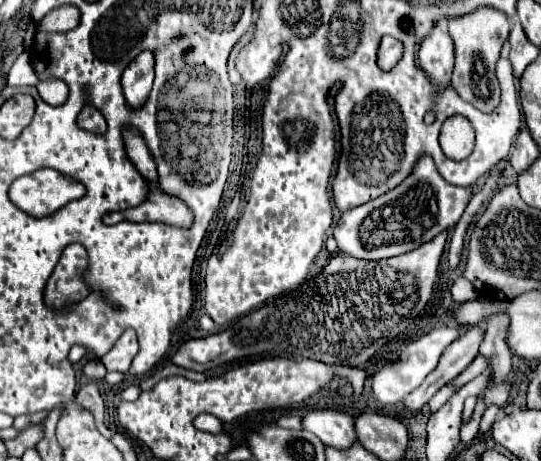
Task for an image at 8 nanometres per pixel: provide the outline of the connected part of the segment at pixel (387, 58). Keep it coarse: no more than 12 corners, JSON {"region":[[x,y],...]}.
{"region":[[391,36],[379,45],[377,63],[383,71],[393,69],[403,57],[404,46]]}

